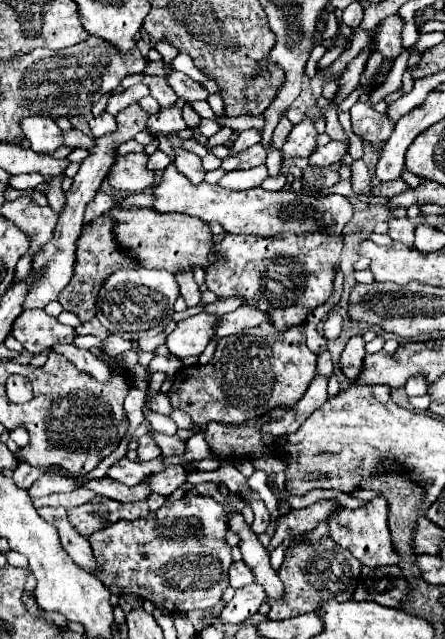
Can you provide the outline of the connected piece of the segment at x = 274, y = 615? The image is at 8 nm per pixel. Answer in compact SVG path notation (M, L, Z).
M323 539L321 543L315 545L297 543L287 551L285 561L279 567L279 577L285 583L285 597L281 601L267 599L267 603L271 605L267 617L273 621L281 621L295 615L317 611L319 605L327 599L349 601L353 599L359 575L361 575L359 559L349 555L349 551L343 551L343 547L337 547L333 539Z

